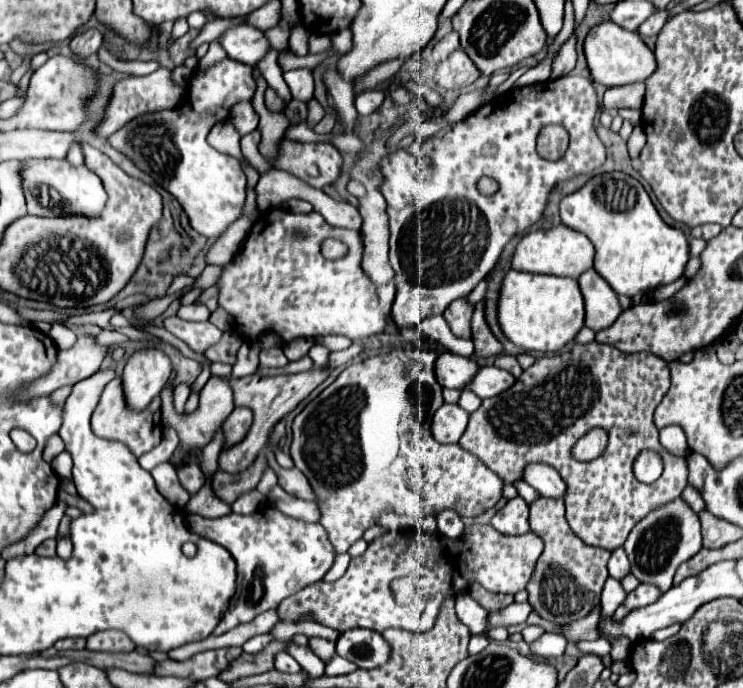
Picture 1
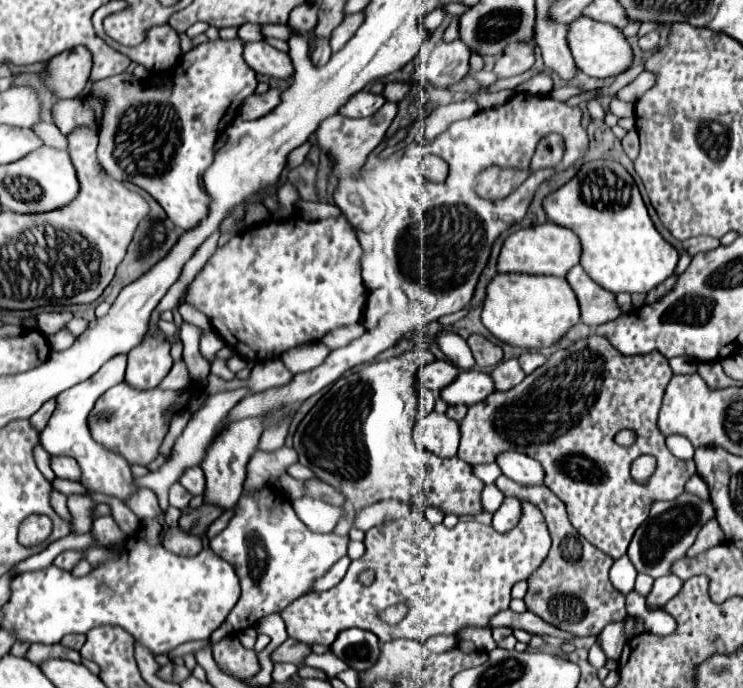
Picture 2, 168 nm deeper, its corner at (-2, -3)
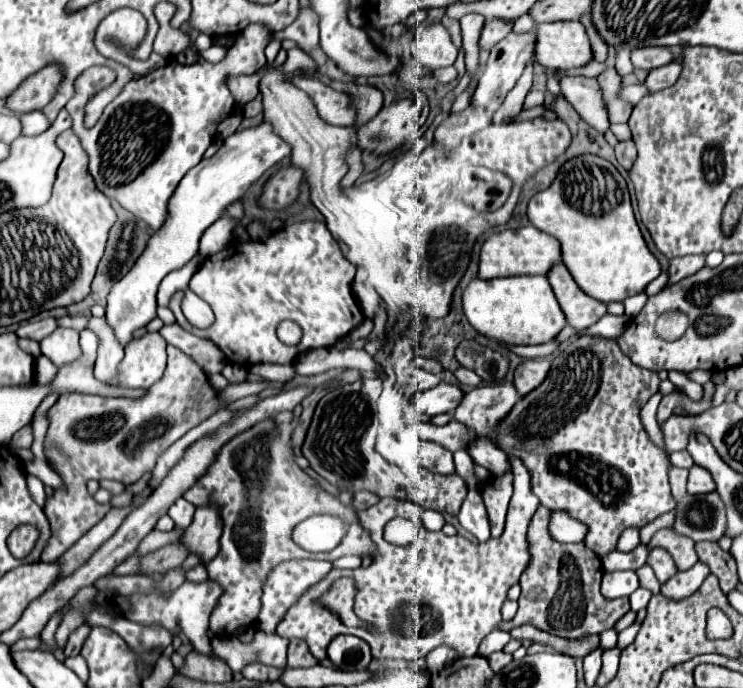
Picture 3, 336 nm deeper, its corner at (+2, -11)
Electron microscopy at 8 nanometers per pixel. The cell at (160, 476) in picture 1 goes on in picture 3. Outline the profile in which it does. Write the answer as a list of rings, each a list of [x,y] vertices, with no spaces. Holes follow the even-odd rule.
[[[179,498],[179,500],[175,500],[171,504],[171,508],[169,508],[167,514],[173,518],[173,522],[175,522],[177,528],[185,530],[191,524],[191,520],[193,520],[193,512],[195,512],[195,506],[189,504],[185,498]]]

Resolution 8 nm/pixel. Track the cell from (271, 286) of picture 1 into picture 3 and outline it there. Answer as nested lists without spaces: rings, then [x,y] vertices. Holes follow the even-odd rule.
[[[297,222],[293,226],[287,226],[267,240],[249,240],[249,242],[231,242],[225,250],[209,256],[203,260],[199,270],[189,280],[187,288],[195,292],[199,298],[203,298],[215,312],[215,322],[211,328],[195,328],[187,322],[187,318],[181,312],[181,300],[183,290],[175,292],[169,308],[175,314],[177,322],[191,334],[199,338],[207,338],[213,344],[219,346],[219,350],[225,354],[225,358],[233,364],[259,364],[259,362],[277,362],[277,364],[289,364],[305,350],[315,348],[329,348],[341,338],[345,338],[355,326],[361,324],[363,314],[359,304],[353,298],[351,282],[355,276],[355,268],[345,260],[345,256],[339,250],[339,244],[333,240],[329,230],[323,222]],[[281,320],[293,320],[303,328],[303,338],[297,346],[283,344],[275,330]]]

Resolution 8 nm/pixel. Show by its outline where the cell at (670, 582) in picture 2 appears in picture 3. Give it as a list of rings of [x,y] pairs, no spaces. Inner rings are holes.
[[[697,562],[693,568],[685,570],[685,572],[677,572],[675,578],[661,584],[661,594],[667,596],[667,598],[673,598],[673,600],[687,598],[703,584],[703,580],[709,572],[711,570],[707,570],[707,564]]]

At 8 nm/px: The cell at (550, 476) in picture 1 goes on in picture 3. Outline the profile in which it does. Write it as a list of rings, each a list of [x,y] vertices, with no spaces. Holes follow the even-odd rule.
[[[475,436],[475,440],[471,440],[471,448],[465,450],[477,464],[485,466],[491,474],[503,474],[505,470],[511,470],[507,454],[501,448],[495,448],[495,444],[491,444],[491,440],[487,438]]]

